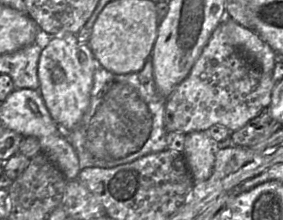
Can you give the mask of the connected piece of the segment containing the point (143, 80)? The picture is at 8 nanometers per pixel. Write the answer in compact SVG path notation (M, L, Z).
M151 59L139 72L128 74L115 74L99 66L87 111L71 131L62 129L62 134L75 149L81 170L113 168L167 150L165 107L166 99L158 94L155 86Z

